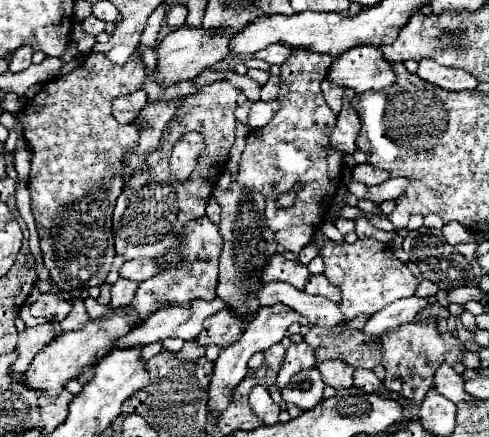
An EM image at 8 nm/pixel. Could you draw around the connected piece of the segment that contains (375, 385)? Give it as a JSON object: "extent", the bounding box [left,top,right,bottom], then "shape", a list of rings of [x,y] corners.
{"extent":[353,370,381,394],"shape":[[[355,370],[353,372],[353,386],[357,386],[359,390],[363,390],[365,394],[373,394],[381,388],[381,380],[375,376],[373,370]]]}

